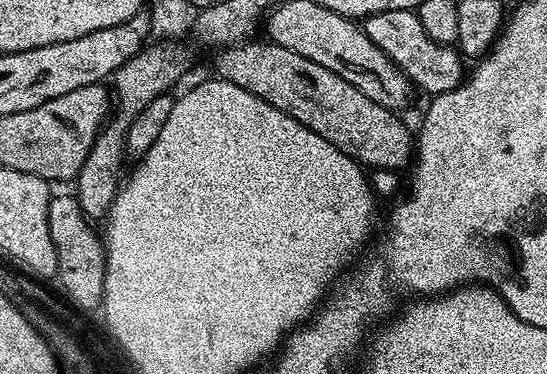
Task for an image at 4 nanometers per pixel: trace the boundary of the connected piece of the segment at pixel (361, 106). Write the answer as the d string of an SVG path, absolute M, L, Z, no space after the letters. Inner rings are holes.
M270 40L255 41L220 49L214 73L225 82L237 84L237 88L253 92L253 96L261 96L273 108L281 108L281 112L293 116L293 120L305 124L317 136L325 136L329 144L364 168L399 172L412 161L413 134L407 131L396 111L369 100L365 92L353 88L349 80L341 80L337 72L329 72L329 68L321 68L321 64L313 64L313 60L297 56L289 48Z

